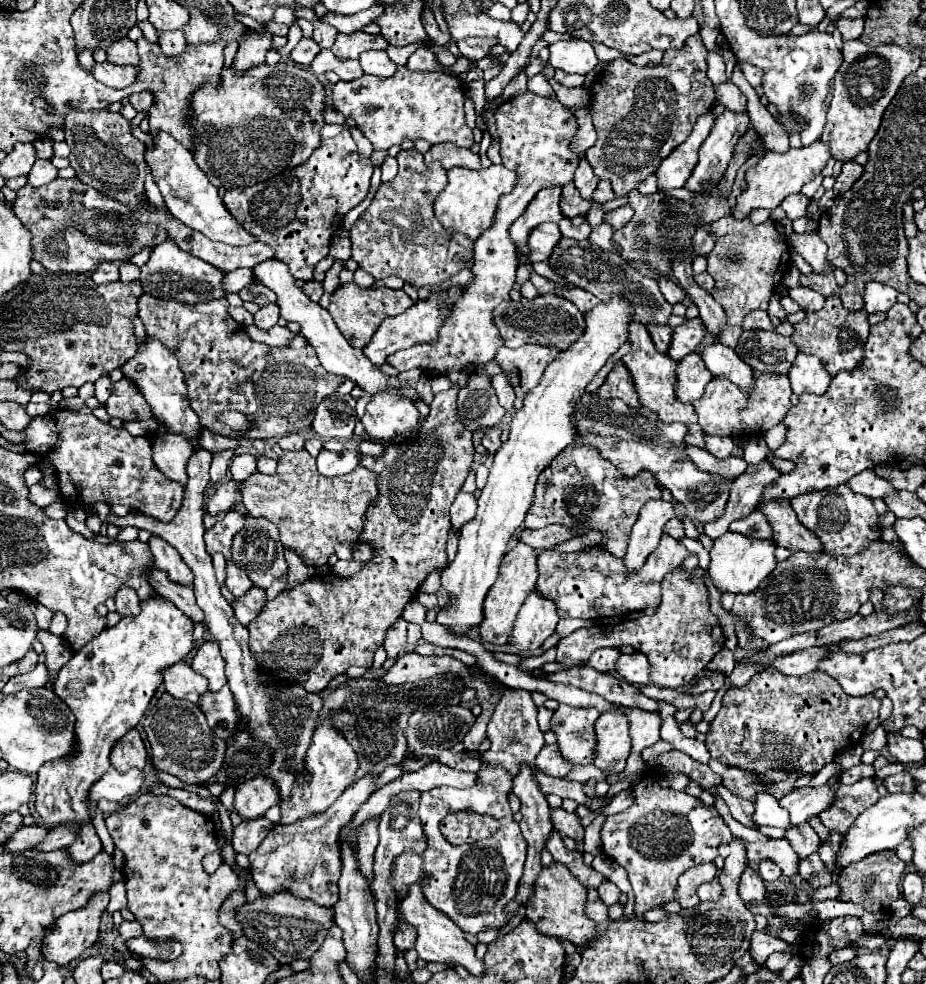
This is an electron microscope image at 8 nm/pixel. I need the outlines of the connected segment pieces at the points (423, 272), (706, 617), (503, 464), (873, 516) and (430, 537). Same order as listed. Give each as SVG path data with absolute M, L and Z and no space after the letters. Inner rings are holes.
M416 149L396 155L398 175L382 183L370 207L350 229L352 259L376 281L390 275L414 287L434 291L458 271L474 265L474 243L466 235L446 233L434 215L434 201L446 187L446 169L440 163L426 165Z
M697 568L692 575L688 575L684 569L672 571L662 581L662 603L652 617L622 621L616 625L594 625L578 629L568 637L560 639L560 643L556 645L556 661L562 667L570 669L574 665L586 665L590 655L600 647L632 645L634 649L648 655L652 665L650 681L654 685L670 689L680 689L688 685L720 651L724 639L718 617L710 613L705 574L706 571L701 568Z
M614 297L610 303L598 303L586 313L586 331L574 347L562 351L550 367L546 367L542 383L524 399L524 407L515 411L510 425L510 437L494 455L490 477L478 499L476 517L460 527L456 559L442 571L442 589L448 591L448 605L438 611L438 623L454 635L464 637L470 629L482 623L484 597L496 581L500 563L506 555L508 541L524 523L524 515L534 499L534 485L542 469L568 445L578 443L582 433L574 421L575 405L586 393L586 385L602 369L610 355L628 339L628 323L632 307Z
M846 485L802 493L802 495L796 495L790 503L800 523L804 523L804 527L810 529L824 543L824 551L832 557L856 555L866 547L868 541L880 539L882 535L882 531L878 529L878 513L872 505L872 499L850 491Z
M456 385L448 391L438 393L422 427L406 441L388 445L382 457L374 459L368 455L360 455L360 465L378 473L380 495L374 501L374 507L370 507L370 511L366 513L366 531L362 531L362 541L376 547L376 557L352 577L316 575L268 601L262 609L262 615L258 615L258 619L248 625L250 651L254 651L254 657L258 657L258 663L262 663L262 667L274 671L282 679L302 679L302 683L306 683L306 691L324 691L332 677L346 673L352 665L370 667L374 651L382 645L386 631L402 617L404 607L415 597L420 583L432 571L442 571L448 565L446 539L452 527L448 509L464 479L468 477L474 459L472 433L466 431L456 419L456 393Z

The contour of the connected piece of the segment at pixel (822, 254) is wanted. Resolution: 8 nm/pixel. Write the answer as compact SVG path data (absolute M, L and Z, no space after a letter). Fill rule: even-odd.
M794 233L788 237L788 245L792 251L800 253L818 275L822 275L822 273L830 271L830 267L834 267L826 259L826 243L822 243L822 239L816 233L806 233L806 235Z

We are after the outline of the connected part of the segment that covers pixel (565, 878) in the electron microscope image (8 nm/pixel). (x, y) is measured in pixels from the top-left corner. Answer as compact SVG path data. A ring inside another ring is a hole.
M554 863L550 867L544 867L538 883L534 885L534 899L526 905L526 919L530 919L542 935L554 935L554 937L566 937L578 947L584 947L588 941L598 937L598 925L596 921L588 919L586 911L586 887L578 883L578 879L572 877L572 873L562 865Z

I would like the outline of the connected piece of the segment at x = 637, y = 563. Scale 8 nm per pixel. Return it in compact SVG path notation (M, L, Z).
M652 499L642 507L638 521L632 527L628 551L624 555L624 563L628 571L636 571L642 567L646 557L656 549L662 537L662 529L672 517L674 517L672 501Z

